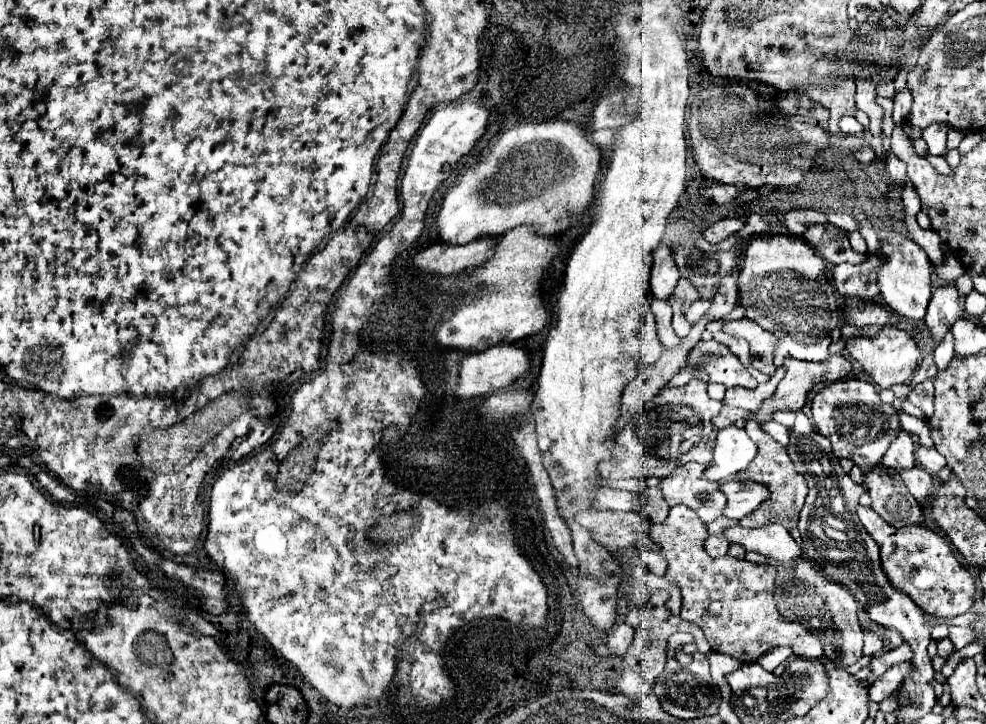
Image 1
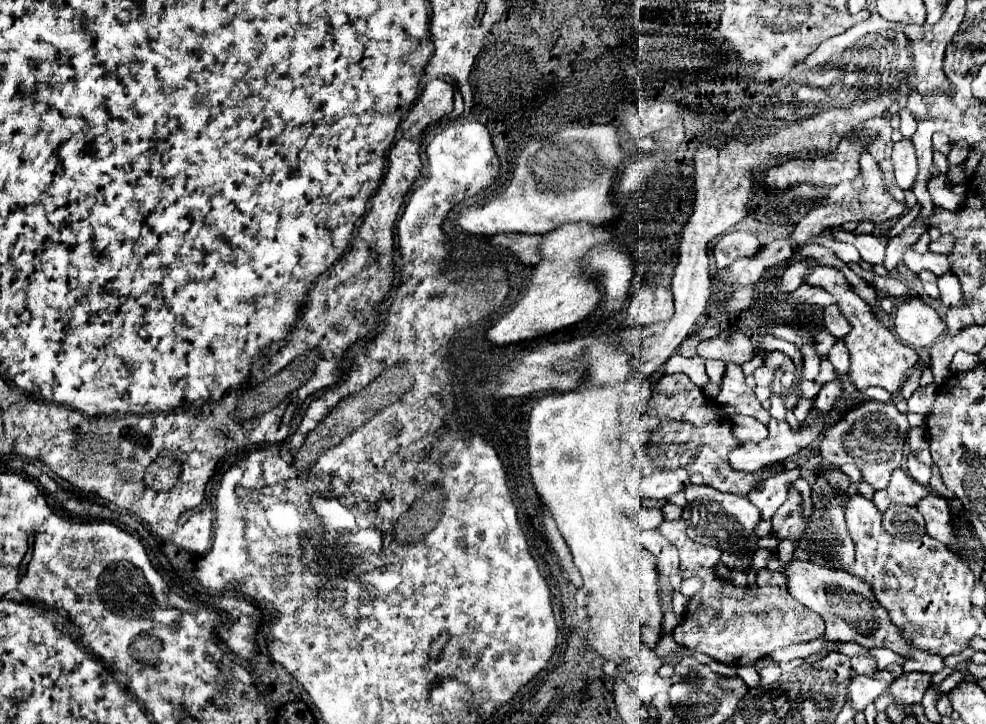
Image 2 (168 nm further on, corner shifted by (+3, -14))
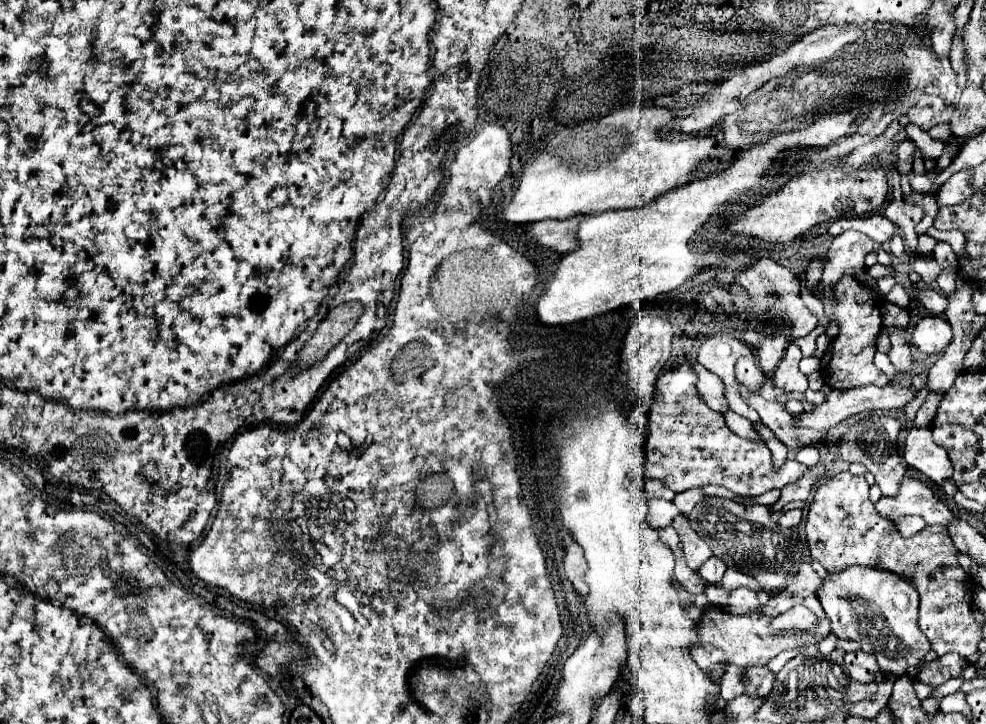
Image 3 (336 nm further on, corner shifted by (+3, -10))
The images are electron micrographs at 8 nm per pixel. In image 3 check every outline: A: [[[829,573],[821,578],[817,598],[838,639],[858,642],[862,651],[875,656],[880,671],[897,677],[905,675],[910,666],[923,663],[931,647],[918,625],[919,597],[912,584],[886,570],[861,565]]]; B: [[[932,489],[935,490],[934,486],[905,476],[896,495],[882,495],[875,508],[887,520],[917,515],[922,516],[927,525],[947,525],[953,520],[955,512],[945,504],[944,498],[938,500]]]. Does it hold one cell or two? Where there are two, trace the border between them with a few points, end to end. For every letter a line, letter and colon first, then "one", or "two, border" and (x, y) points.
A: one
B: one

